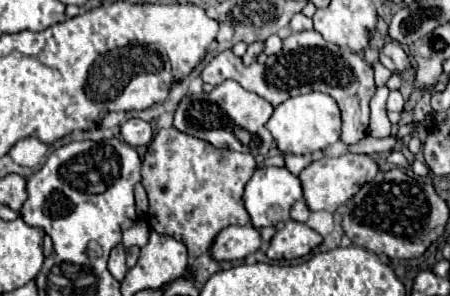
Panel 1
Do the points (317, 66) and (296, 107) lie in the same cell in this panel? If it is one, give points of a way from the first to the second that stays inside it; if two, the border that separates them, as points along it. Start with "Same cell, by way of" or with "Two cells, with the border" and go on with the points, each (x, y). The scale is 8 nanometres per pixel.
Two cells, with the border (274, 107), (293, 96), (311, 92), (328, 94), (331, 98), (335, 99), (341, 111), (342, 128), (339, 144)

